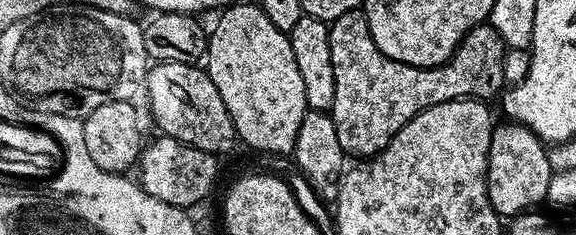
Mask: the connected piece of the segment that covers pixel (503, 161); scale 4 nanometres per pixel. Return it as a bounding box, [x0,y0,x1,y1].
[487,121,552,217]

